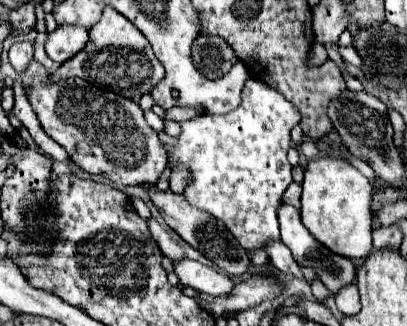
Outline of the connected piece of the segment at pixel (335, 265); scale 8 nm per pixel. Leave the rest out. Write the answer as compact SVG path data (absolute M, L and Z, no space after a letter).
M281 204L281 206L279 206L279 230L281 230L281 242L293 252L295 260L297 260L297 262L301 260L303 266L305 266L305 264L307 264L307 266L313 266L313 268L317 270L319 280L321 280L333 294L335 294L339 288L355 282L355 266L353 266L353 262L347 260L347 258L343 258L343 256L333 254L333 252L327 250L323 244L319 244L319 242L305 230L297 208L293 208L293 206L289 206L289 204Z

